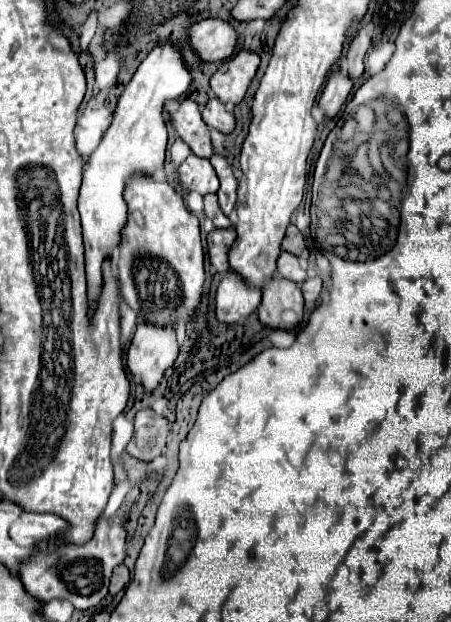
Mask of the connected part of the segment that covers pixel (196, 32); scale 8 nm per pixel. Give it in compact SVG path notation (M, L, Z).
M209 18L193 24L187 34L187 44L203 62L223 62L233 54L235 30L229 22Z

